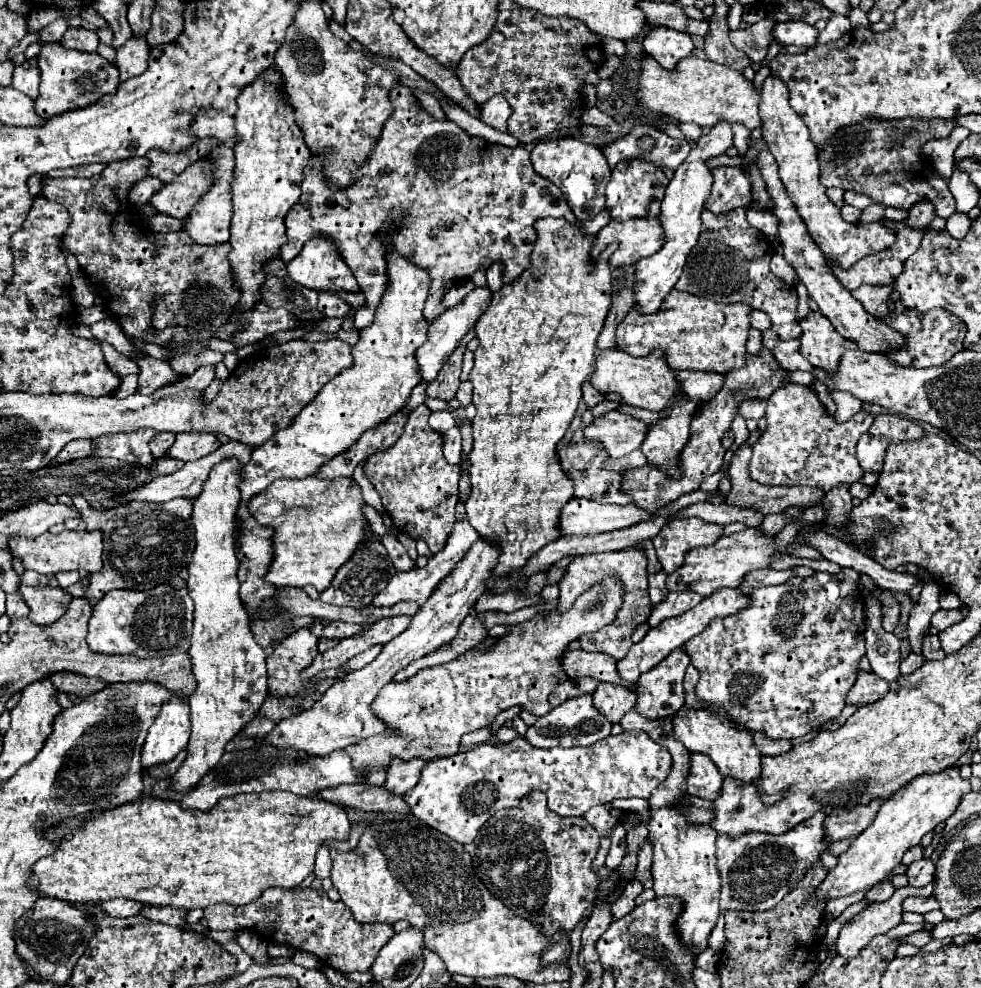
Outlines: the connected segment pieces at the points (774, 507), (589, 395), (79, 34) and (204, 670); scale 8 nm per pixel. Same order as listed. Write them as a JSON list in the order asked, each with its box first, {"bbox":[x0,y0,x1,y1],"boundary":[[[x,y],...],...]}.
[{"bbox":[726,444,824,514],"boundary":[[[740,444],[734,450],[732,462],[730,462],[730,478],[732,478],[732,490],[726,496],[726,502],[732,504],[740,504],[740,506],[748,506],[748,508],[756,508],[762,514],[774,514],[774,512],[782,512],[790,506],[798,506],[798,508],[808,508],[808,506],[816,506],[824,500],[824,490],[820,488],[808,488],[808,486],[762,486],[758,482],[752,482],[748,478],[748,460],[752,456],[752,446],[750,444]]]},{"bbox":[584,380,604,408],"boundary":[[[586,380],[586,382],[584,382],[584,400],[586,400],[586,404],[588,404],[590,408],[594,408],[596,404],[600,404],[600,402],[604,400],[604,396]]]},{"bbox":[60,28,100,52],"boundary":[[[68,28],[66,34],[62,36],[60,44],[64,48],[72,48],[72,50],[80,50],[80,52],[96,52],[100,40],[98,40],[96,32],[92,32],[92,30]]]},{"bbox":[174,460,268,790],"boundary":[[[222,460],[220,464],[216,464],[216,468],[212,468],[212,472],[210,472],[210,476],[208,476],[208,480],[204,482],[204,490],[202,490],[202,494],[194,500],[194,512],[192,512],[192,522],[194,522],[194,528],[196,528],[196,550],[194,550],[194,556],[192,556],[192,560],[190,560],[190,564],[188,564],[188,572],[190,572],[190,578],[188,578],[188,594],[190,594],[190,598],[194,600],[194,604],[196,604],[196,610],[194,610],[194,632],[192,632],[192,648],[190,648],[190,658],[192,658],[192,672],[194,672],[194,676],[196,676],[196,680],[198,680],[198,688],[196,688],[196,692],[190,696],[190,700],[188,700],[188,704],[190,704],[190,710],[192,710],[192,714],[190,714],[190,720],[192,720],[192,734],[190,734],[190,742],[188,742],[188,756],[186,756],[186,760],[182,762],[182,766],[178,768],[178,772],[174,774],[174,790],[190,790],[192,786],[196,786],[196,782],[200,782],[200,778],[204,776],[204,774],[208,774],[208,770],[212,770],[216,764],[218,764],[218,760],[222,758],[222,754],[224,754],[224,748],[226,748],[226,744],[248,724],[248,722],[252,722],[254,720],[254,716],[258,714],[258,710],[260,710],[260,706],[262,706],[262,702],[264,702],[264,698],[268,696],[268,686],[266,686],[266,656],[264,656],[264,650],[254,642],[254,636],[252,636],[252,632],[250,632],[250,618],[248,618],[248,612],[244,610],[244,606],[242,606],[242,602],[240,602],[240,596],[238,596],[238,576],[236,576],[236,570],[238,570],[238,558],[236,558],[236,554],[234,554],[234,530],[236,530],[236,508],[238,508],[238,504],[240,504],[240,490],[236,490],[236,486],[238,486],[238,478],[240,478],[240,472],[242,472],[242,468],[240,468],[240,464],[236,464],[234,460]]]}]

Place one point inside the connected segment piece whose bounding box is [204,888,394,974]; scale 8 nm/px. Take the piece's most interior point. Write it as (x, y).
(308, 920)

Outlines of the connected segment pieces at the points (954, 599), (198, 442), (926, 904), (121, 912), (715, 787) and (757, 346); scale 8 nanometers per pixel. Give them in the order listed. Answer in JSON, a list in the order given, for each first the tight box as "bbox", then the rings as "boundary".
[{"bbox":[939,592,963,610],"boundary":[[[942,592],[939,597],[939,602],[941,608],[945,610],[958,609],[963,605],[958,596],[952,594],[952,592]]]},{"bbox":[168,432,222,462],"boundary":[[[180,432],[176,434],[176,442],[172,450],[168,450],[168,456],[188,462],[188,460],[198,460],[206,454],[212,454],[220,446],[222,442],[212,432]]]},{"bbox":[902,896,940,914],"boundary":[[[910,896],[910,898],[906,898],[906,900],[902,902],[902,908],[908,910],[908,912],[926,914],[926,912],[930,912],[930,910],[938,910],[940,906],[938,906],[938,900],[936,900],[934,896],[928,896],[928,898],[914,898],[914,896]]]},{"bbox":[100,900,144,918],"boundary":[[[108,900],[108,902],[100,902],[100,906],[106,914],[120,916],[120,918],[136,916],[144,908],[142,902],[134,902],[134,900]]]},{"bbox":[688,754,724,800],"boundary":[[[692,754],[692,768],[688,774],[688,794],[704,798],[704,800],[714,800],[720,796],[724,776],[716,770],[714,762],[708,756]]]},{"bbox":[748,330,762,354],"boundary":[[[750,330],[750,338],[748,338],[748,352],[750,354],[758,354],[762,350],[762,332],[758,330]]]}]

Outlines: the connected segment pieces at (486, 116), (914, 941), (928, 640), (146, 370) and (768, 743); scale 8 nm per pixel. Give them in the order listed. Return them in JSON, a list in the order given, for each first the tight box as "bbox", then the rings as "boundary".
[{"bbox":[480,96,512,132],"boundary":[[[492,96],[488,102],[484,102],[480,106],[480,118],[482,122],[486,122],[488,126],[496,128],[496,130],[502,130],[506,132],[506,120],[510,118],[512,114],[512,108],[510,104],[506,102],[504,96]]]},{"bbox":[903,929,932,947],"boundary":[[[923,929],[905,937],[903,943],[915,945],[917,947],[923,947],[926,944],[928,944],[931,940],[932,940],[931,932],[926,929]]]},{"bbox":[922,634,946,660],"boundary":[[[928,634],[928,636],[924,638],[922,654],[924,654],[926,660],[942,660],[942,658],[946,656],[946,652],[942,650],[940,638],[938,638],[938,636],[932,636],[932,634]]]},{"bbox":[136,354,178,394],"boundary":[[[140,354],[136,358],[136,364],[140,366],[140,372],[138,372],[138,392],[140,394],[152,394],[164,384],[176,382],[178,378],[178,374],[170,368],[166,360],[156,360],[156,358]]]},{"bbox":[752,734,792,756],"boundary":[[[752,734],[752,736],[756,742],[756,748],[766,756],[780,756],[780,754],[786,754],[792,750],[790,740],[768,740],[762,734]]]}]

